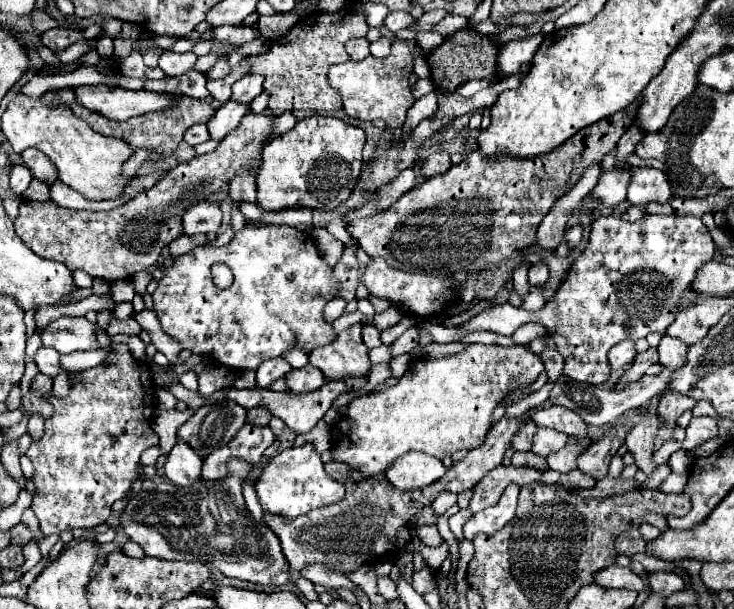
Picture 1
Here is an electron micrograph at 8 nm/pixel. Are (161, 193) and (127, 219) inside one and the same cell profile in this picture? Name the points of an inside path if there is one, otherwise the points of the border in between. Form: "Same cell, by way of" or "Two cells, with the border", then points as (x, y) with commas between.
Same cell, by way of (143, 205)

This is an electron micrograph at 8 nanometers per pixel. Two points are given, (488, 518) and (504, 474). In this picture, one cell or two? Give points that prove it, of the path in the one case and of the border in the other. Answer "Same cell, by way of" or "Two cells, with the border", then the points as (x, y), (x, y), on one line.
Two cells, with the border (474, 514), (490, 507), (490, 504), (498, 503), (503, 491), (510, 484), (520, 486)

